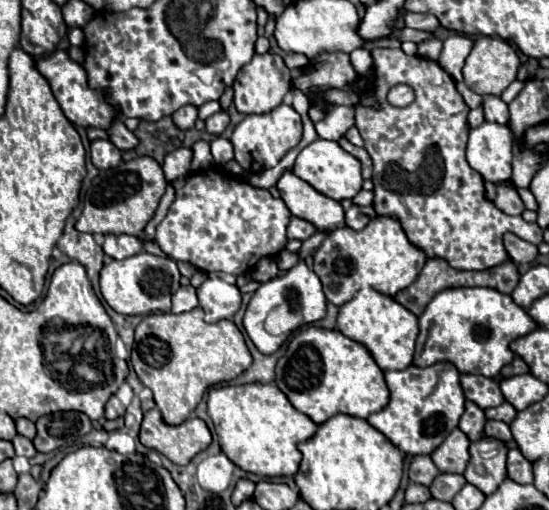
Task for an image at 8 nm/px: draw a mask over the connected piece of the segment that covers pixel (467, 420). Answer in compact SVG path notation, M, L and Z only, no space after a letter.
M470 401L466 403L466 411L464 415L460 417L460 429L464 431L464 435L470 439L470 441L478 441L484 435L484 425L486 425L486 415L482 409L478 409L476 405L470 405Z

